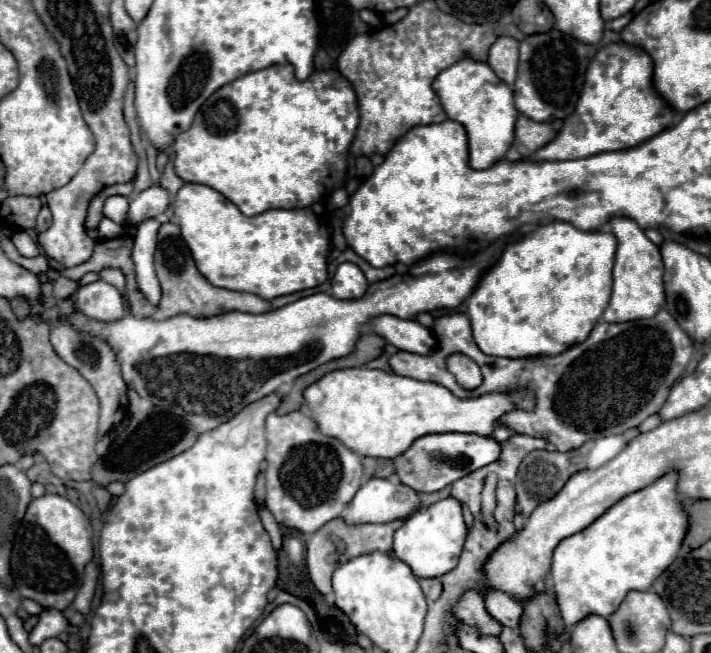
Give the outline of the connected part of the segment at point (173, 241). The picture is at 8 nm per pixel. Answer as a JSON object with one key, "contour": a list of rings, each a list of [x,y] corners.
{"contour":[[[161,224],[159,228],[159,240],[157,240],[157,250],[155,250],[155,270],[157,278],[161,282],[163,298],[159,302],[159,314],[165,318],[173,318],[177,314],[189,314],[195,318],[211,318],[223,312],[239,310],[239,312],[251,312],[251,314],[261,314],[271,310],[271,302],[263,300],[255,294],[249,292],[233,292],[225,288],[213,286],[195,266],[191,252],[181,238],[179,226],[177,224]]]}

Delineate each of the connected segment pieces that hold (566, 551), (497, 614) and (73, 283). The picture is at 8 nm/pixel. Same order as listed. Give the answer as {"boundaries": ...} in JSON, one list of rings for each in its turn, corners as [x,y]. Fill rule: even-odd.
{"boundaries":[[[[669,472],[647,488],[621,498],[585,530],[563,538],[553,552],[551,578],[565,626],[573,628],[589,614],[607,618],[627,592],[651,588],[675,560],[683,532],[687,532],[687,514],[679,504],[677,474]]],[[[491,588],[483,590],[483,598],[485,598],[487,612],[495,620],[499,620],[503,626],[519,628],[519,622],[521,622],[521,616],[523,616],[523,606],[517,600],[513,600],[505,592],[491,590]]],[[[57,276],[53,280],[53,292],[55,292],[55,298],[59,300],[65,300],[69,298],[81,284],[77,280],[71,280],[71,278],[65,278],[65,276]]]]}

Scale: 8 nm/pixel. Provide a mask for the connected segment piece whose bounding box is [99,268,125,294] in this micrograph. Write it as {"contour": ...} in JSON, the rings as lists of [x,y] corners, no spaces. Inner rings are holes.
{"contour":[[[117,268],[103,270],[103,272],[99,274],[99,278],[107,280],[107,282],[109,282],[109,284],[113,284],[121,294],[125,294],[125,274],[123,274],[121,270],[117,270]]]}

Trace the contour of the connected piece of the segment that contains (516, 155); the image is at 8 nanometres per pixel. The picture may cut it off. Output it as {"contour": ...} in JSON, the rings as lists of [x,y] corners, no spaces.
{"contour":[[[519,116],[515,124],[515,140],[507,150],[507,160],[527,160],[527,156],[535,154],[547,142],[555,138],[555,130],[547,122],[535,122],[527,116]]]}

